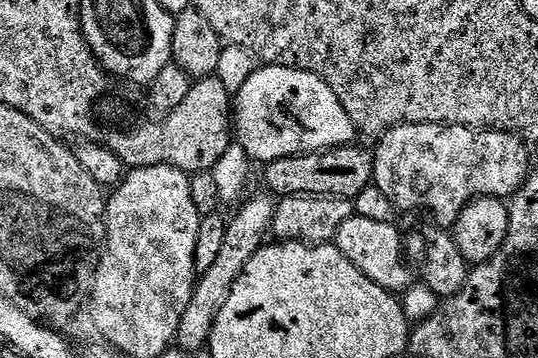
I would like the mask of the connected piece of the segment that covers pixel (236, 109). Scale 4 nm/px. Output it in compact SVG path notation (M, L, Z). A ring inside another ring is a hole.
M273 65L259 66L236 94L232 103L232 127L236 132L236 143L245 149L251 160L259 159L262 165L293 155L311 155L314 151L345 147L353 144L356 138L354 123L348 113L344 113L344 105L340 105L336 93L332 93L321 77L295 67Z

